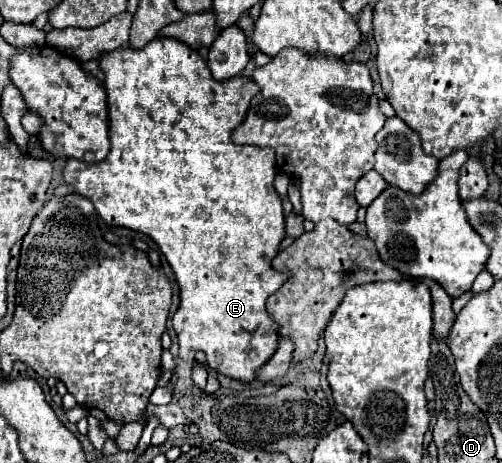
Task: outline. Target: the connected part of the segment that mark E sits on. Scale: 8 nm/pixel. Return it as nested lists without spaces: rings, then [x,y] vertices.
[[[155,38],[151,40],[145,48],[141,50],[133,50],[133,48],[125,48],[125,50],[115,50],[109,54],[103,54],[99,58],[99,64],[105,72],[105,90],[107,90],[107,104],[109,104],[109,136],[111,136],[111,152],[105,160],[97,162],[97,164],[87,164],[81,160],[67,160],[67,166],[63,170],[65,182],[81,196],[93,200],[99,216],[113,226],[125,226],[137,232],[143,232],[147,236],[151,236],[159,248],[163,250],[169,266],[175,272],[179,290],[181,290],[181,304],[179,310],[173,316],[173,328],[179,336],[179,358],[185,362],[191,362],[197,350],[203,350],[207,356],[207,366],[215,372],[221,372],[223,376],[229,376],[233,380],[251,384],[257,380],[257,372],[259,368],[275,354],[277,350],[277,342],[279,342],[279,324],[267,314],[265,302],[267,298],[281,288],[287,280],[289,274],[271,270],[271,260],[277,256],[279,252],[279,244],[285,238],[285,216],[283,216],[283,208],[281,208],[281,198],[273,186],[273,178],[277,172],[275,166],[275,152],[271,148],[253,148],[253,146],[239,146],[233,144],[231,140],[231,132],[245,120],[251,98],[259,92],[259,86],[249,78],[249,76],[233,76],[225,82],[217,82],[211,76],[211,70],[207,66],[207,62],[187,44],[183,44],[181,40],[175,38]]]

